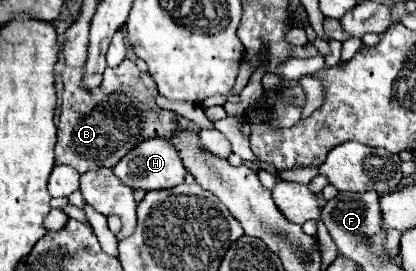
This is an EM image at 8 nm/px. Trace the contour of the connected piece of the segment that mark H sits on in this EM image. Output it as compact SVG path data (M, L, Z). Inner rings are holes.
M150 139L150 141L142 141L142 145L132 149L132 153L128 153L128 157L122 157L120 163L114 167L114 175L132 189L160 191L160 189L172 189L172 187L184 183L186 169L180 161L176 147L168 139Z

